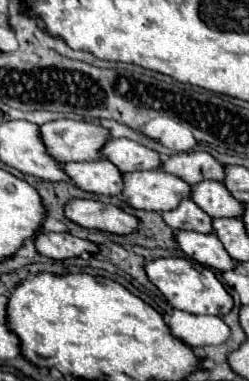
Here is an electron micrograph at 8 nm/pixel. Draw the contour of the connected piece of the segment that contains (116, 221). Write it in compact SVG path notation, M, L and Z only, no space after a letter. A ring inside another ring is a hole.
M72 200L66 206L66 218L72 222L110 234L132 234L138 230L138 218L114 204L98 200Z

